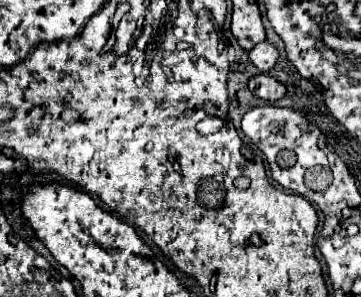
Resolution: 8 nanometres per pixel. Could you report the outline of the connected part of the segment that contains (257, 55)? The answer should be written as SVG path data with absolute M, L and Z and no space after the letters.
M263 41L249 51L249 61L263 73L267 73L275 65L277 57L279 57L279 51L269 41Z

